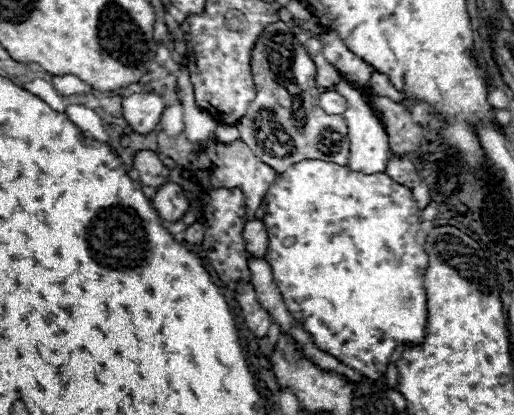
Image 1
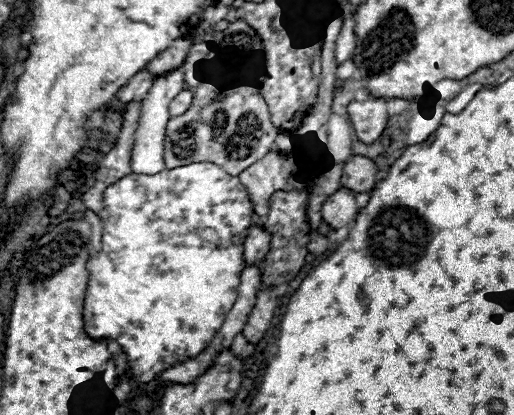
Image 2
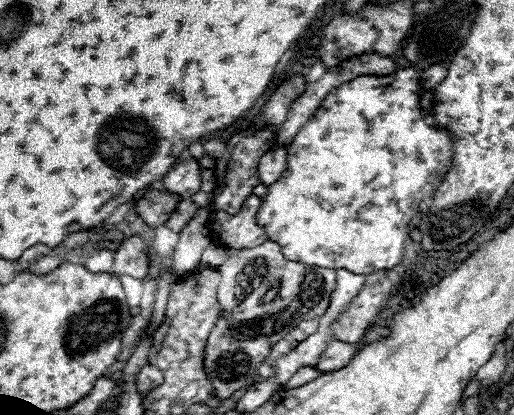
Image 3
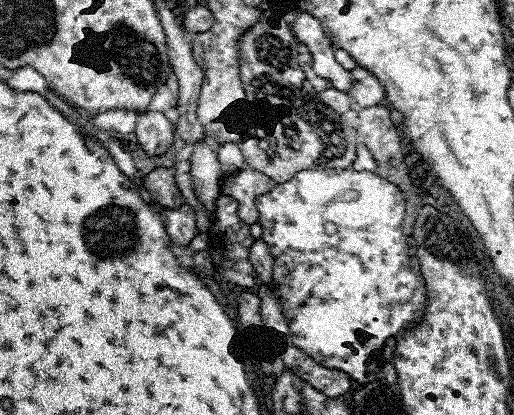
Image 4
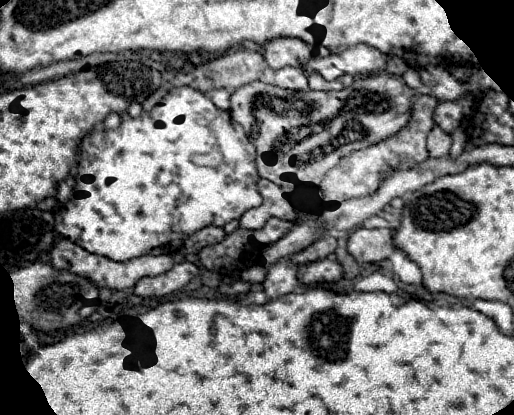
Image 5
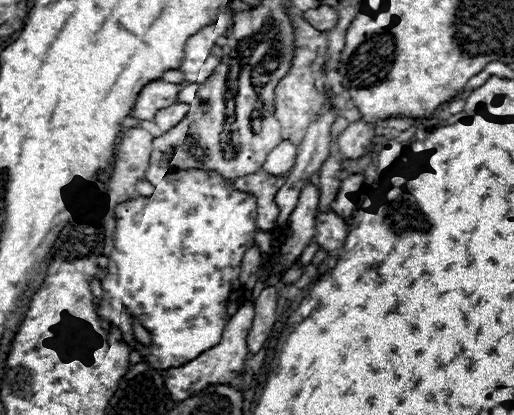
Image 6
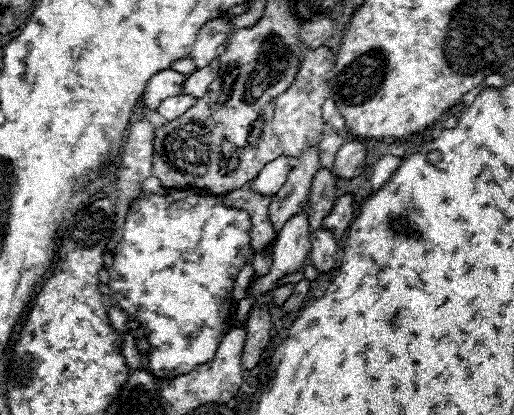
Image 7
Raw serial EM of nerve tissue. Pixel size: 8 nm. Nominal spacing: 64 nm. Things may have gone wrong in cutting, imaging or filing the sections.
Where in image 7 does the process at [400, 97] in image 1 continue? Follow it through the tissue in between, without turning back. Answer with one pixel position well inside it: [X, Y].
[169, 83]

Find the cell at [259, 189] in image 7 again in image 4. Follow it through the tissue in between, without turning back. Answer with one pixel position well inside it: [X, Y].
[229, 157]

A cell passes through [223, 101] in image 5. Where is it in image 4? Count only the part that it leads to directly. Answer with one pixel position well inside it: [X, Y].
[364, 163]

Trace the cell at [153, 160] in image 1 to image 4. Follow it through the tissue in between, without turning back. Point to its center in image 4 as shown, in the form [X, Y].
[161, 187]

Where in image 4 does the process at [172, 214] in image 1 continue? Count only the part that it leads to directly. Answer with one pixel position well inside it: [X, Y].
[181, 225]

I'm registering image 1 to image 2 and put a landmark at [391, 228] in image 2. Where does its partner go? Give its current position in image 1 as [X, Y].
[122, 228]

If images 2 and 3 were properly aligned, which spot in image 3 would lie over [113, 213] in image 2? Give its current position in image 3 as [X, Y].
[397, 241]

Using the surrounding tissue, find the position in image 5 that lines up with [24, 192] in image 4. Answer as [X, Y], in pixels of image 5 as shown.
[411, 382]

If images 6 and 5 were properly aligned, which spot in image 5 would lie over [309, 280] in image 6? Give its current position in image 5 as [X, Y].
[221, 296]

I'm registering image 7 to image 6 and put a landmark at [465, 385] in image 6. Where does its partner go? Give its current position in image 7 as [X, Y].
[461, 395]

